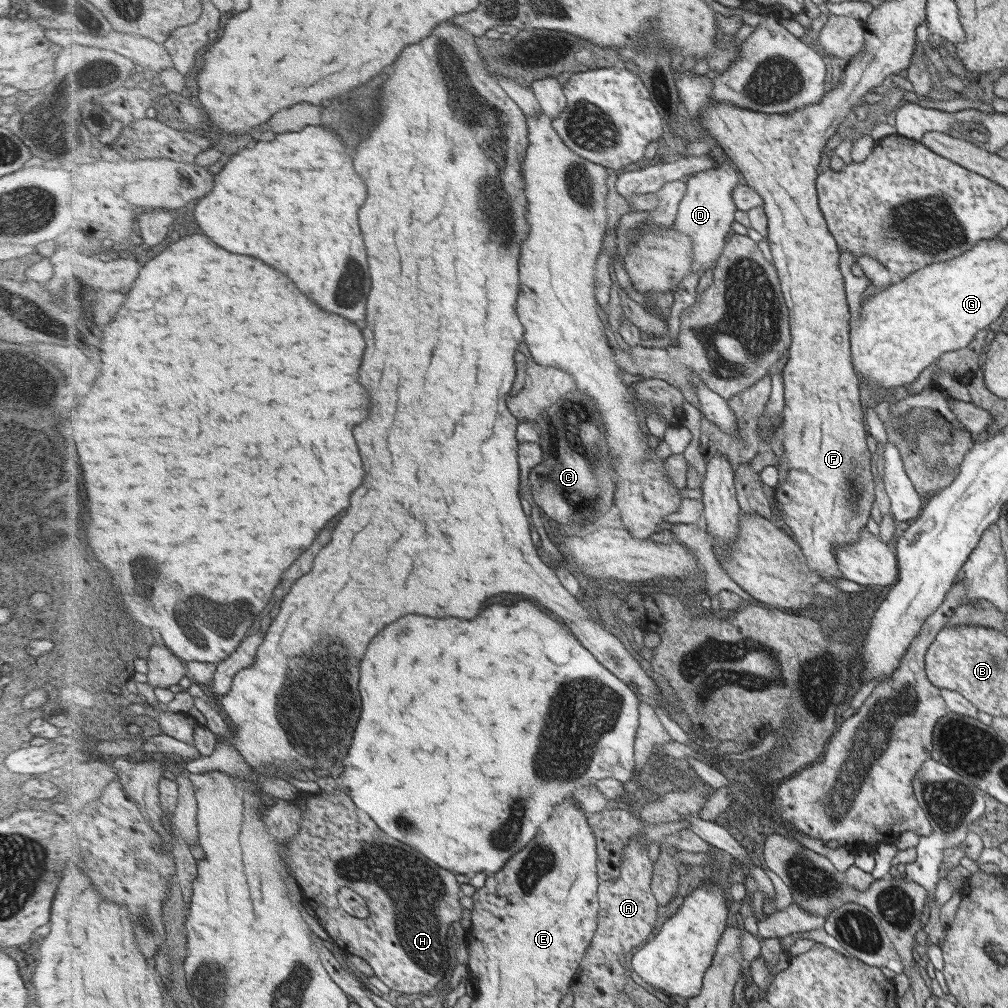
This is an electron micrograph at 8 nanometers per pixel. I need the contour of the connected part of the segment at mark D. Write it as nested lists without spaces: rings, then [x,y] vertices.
[[[718,151],[714,152],[714,155],[711,156],[713,159],[717,159],[714,166],[689,177],[687,195],[683,196],[679,211],[672,222],[673,229],[693,238],[694,250],[691,272],[705,272],[705,270],[715,267],[727,244],[725,240],[733,234],[731,223],[733,222],[735,204],[731,200],[731,193],[737,184],[742,183],[742,178],[730,158]]]

